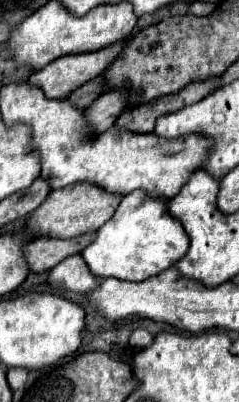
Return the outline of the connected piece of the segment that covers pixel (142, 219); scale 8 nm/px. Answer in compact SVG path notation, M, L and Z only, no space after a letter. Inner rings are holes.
M135 190L125 196L105 226L97 230L97 238L83 250L83 258L89 270L99 278L119 278L129 282L143 282L159 272L175 266L181 254L189 250L189 236L181 222L169 216L167 198L157 198L145 190Z

